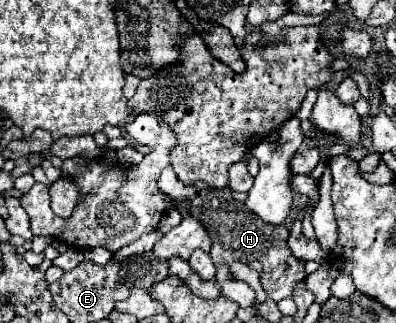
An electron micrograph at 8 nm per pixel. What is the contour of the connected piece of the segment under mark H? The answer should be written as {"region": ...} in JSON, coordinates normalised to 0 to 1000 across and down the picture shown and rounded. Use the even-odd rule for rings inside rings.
{"region":[[[556,582],[556,588],[505,588],[495,601],[495,613],[480,619],[475,650],[490,675],[500,675],[535,743],[535,786],[545,780],[540,817],[571,817],[581,824],[586,811],[621,811],[621,805],[652,805],[667,817],[662,836],[662,892],[672,898],[677,923],[702,935],[712,923],[737,923],[737,904],[747,892],[753,873],[763,873],[773,861],[768,848],[768,811],[753,811],[753,799],[742,799],[742,786],[732,786],[732,768],[722,762],[722,737],[732,724],[727,700],[672,700],[672,687],[662,687],[657,675],[641,675],[641,663],[631,663],[631,650],[621,650],[616,625],[591,619],[591,607],[581,601],[581,582]]]}

